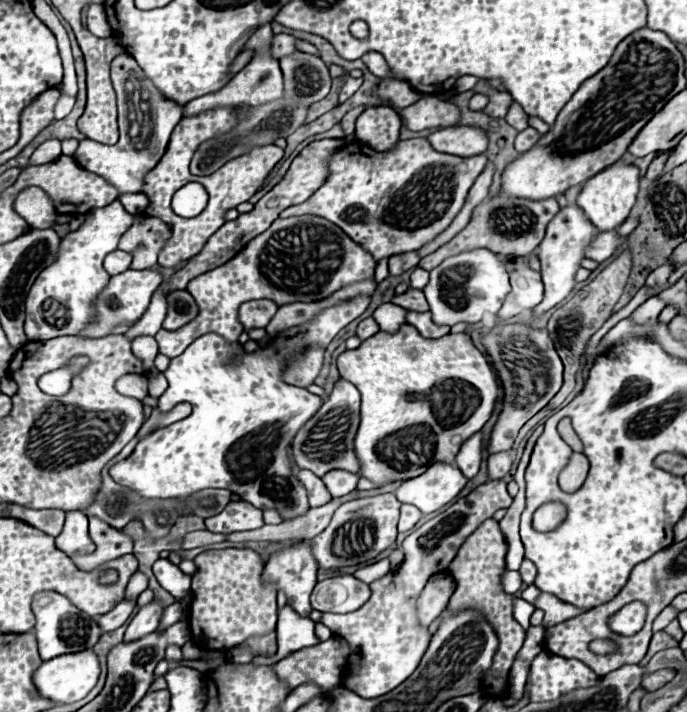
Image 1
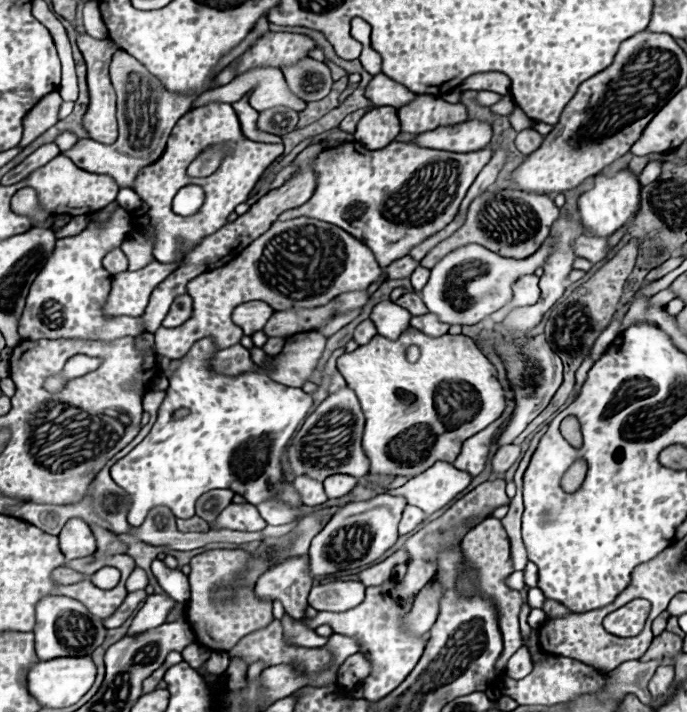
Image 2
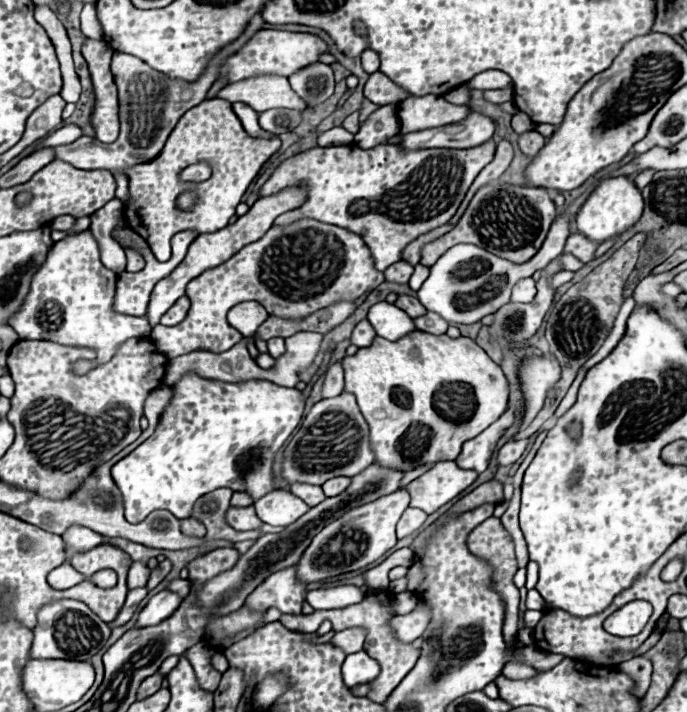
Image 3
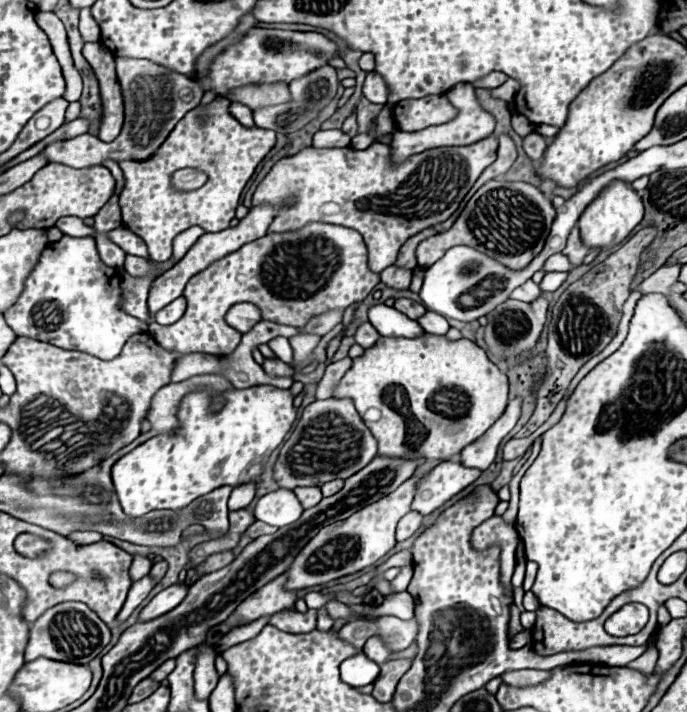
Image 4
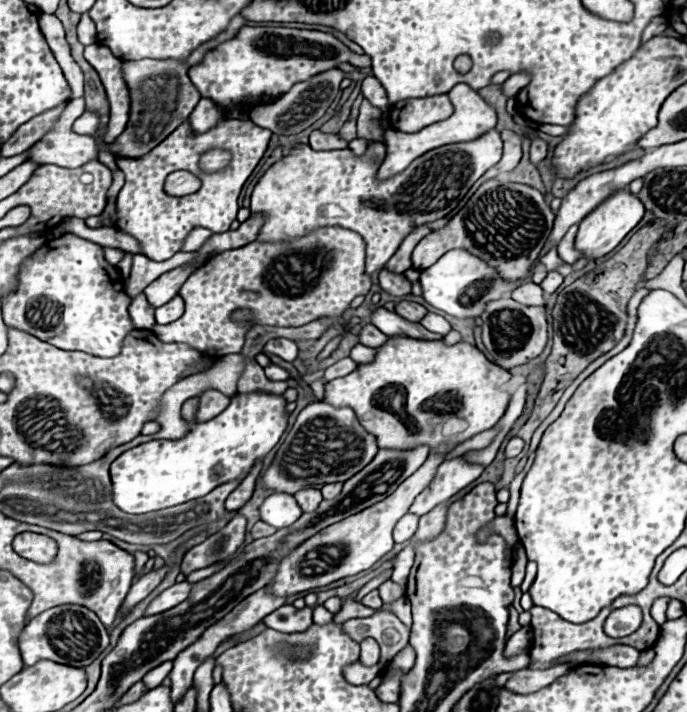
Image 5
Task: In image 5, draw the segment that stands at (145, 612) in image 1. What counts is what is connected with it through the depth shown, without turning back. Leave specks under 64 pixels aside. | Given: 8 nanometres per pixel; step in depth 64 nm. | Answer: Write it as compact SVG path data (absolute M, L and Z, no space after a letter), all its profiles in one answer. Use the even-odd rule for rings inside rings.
M180 582L180 584L170 586L170 588L164 590L156 600L152 600L152 604L150 604L148 610L146 610L146 616L154 616L154 614L158 614L158 612L170 610L170 608L182 604L186 598L190 598L192 586L194 586L194 582Z

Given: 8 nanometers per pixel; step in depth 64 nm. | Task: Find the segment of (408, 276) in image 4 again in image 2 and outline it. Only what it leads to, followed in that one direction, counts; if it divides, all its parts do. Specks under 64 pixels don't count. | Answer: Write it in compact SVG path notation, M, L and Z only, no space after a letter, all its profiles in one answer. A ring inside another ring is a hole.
M404 256L404 258L396 260L396 262L392 262L392 264L386 268L386 272L388 272L388 278L390 278L390 280L402 280L402 278L408 278L408 276L414 272L416 266L418 266L416 260L412 260L410 256Z

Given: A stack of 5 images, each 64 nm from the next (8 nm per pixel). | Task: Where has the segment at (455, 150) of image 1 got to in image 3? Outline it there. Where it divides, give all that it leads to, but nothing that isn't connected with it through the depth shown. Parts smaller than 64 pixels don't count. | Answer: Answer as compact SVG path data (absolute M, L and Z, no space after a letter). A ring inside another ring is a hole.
M468 110L468 116L460 122L428 128L420 132L402 134L402 142L398 144L402 150L426 150L426 148L474 148L490 140L494 134L494 122L484 114L474 114Z

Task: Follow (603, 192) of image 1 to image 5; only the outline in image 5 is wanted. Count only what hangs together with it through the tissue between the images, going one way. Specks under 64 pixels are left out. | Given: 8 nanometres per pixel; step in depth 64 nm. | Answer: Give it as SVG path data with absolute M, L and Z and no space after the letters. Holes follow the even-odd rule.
M626 188L618 190L580 222L580 228L576 234L576 250L580 250L582 256L588 260L596 260L612 252L624 240L624 236L642 220L642 216L644 216L642 202L634 194L630 194Z

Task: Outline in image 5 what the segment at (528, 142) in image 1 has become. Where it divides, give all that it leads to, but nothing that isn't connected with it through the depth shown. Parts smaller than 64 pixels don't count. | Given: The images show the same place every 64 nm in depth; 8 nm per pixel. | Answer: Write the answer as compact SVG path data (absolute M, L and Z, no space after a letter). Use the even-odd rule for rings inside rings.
M538 138L532 140L532 144L530 144L530 160L532 160L532 164L542 162L546 156L548 156L546 142L544 140L538 140Z

